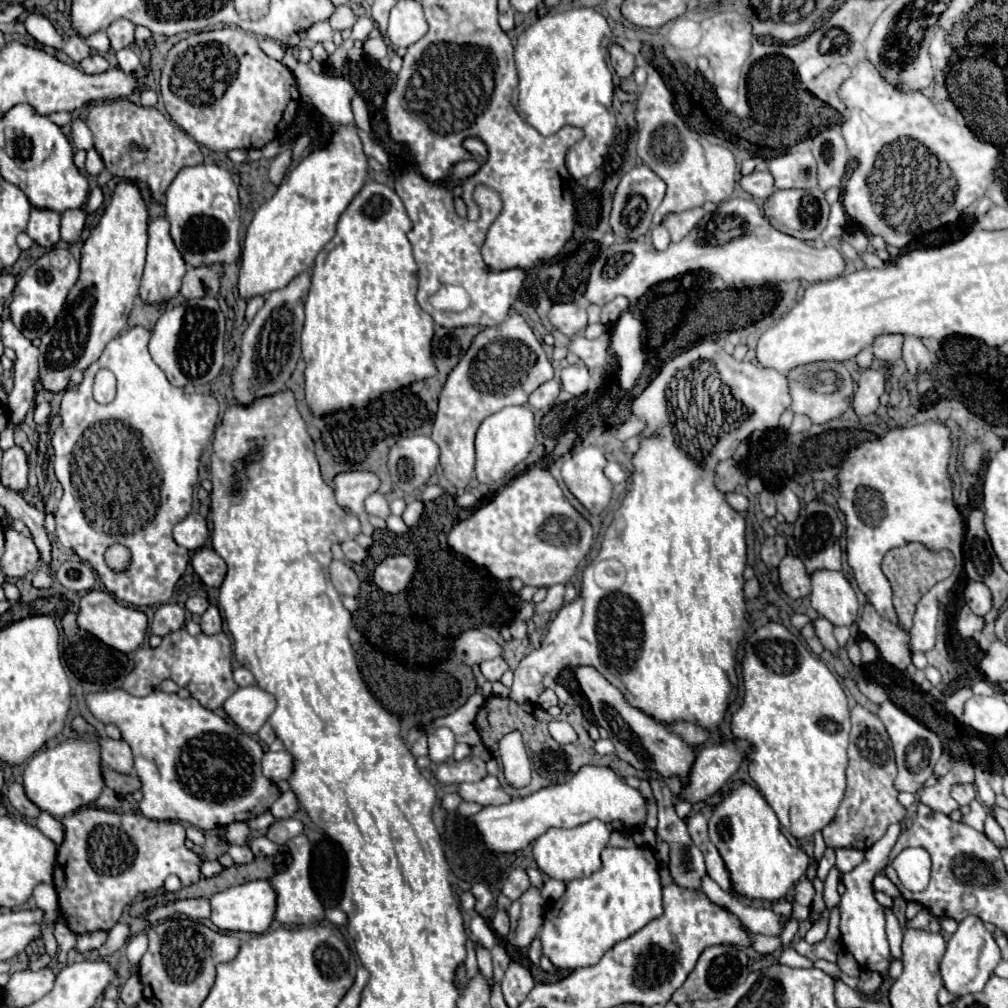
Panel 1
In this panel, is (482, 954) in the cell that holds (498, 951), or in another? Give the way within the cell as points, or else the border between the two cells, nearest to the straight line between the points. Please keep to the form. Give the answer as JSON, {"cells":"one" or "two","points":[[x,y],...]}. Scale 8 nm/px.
{"cells":"two","points":[[491,950],[493,976],[497,984]]}

